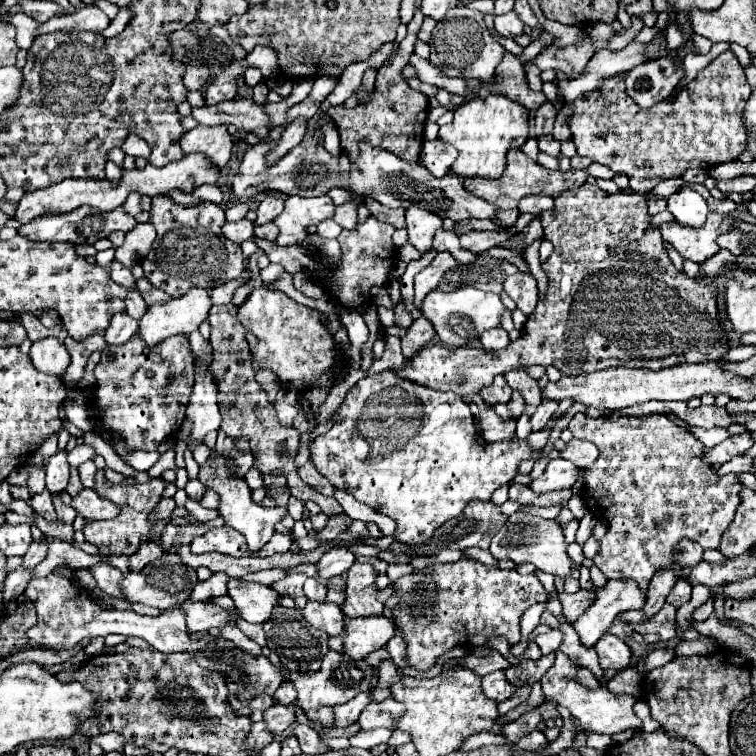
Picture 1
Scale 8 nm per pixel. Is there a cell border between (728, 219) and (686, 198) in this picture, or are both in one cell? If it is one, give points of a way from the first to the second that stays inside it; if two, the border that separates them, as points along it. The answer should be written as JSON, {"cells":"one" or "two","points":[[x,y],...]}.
{"cells":"two","points":[[675,219],[678,222],[681,222],[684,226],[700,227],[707,220],[710,211]]}

